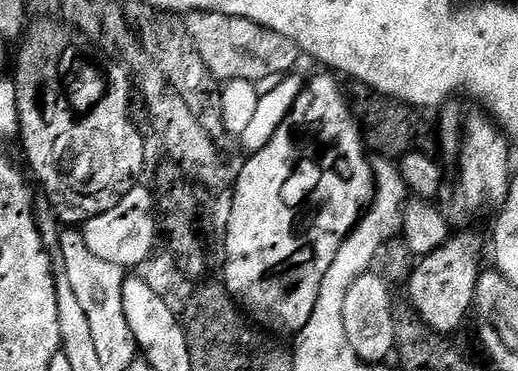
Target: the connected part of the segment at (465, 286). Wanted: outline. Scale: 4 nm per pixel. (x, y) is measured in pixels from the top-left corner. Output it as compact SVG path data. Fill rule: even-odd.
M464 230L461 234L453 233L439 250L417 261L416 271L406 283L407 301L431 330L452 336L463 324L468 310L470 314L476 300L476 285L482 273L480 253L483 250L483 240L474 231Z

